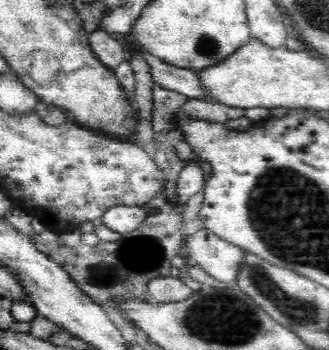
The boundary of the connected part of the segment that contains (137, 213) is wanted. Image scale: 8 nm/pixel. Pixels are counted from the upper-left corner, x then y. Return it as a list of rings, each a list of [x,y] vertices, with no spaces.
[[[118,205],[106,210],[97,224],[124,236],[137,233],[146,220],[148,220],[148,212],[144,207]]]

